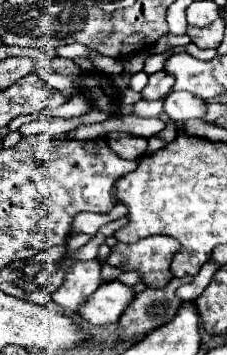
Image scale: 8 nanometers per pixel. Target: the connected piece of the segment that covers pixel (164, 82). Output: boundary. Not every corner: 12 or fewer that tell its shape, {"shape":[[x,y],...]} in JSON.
{"shape":[[165,71],[149,75],[141,91],[147,101],[169,95],[173,77]]}

